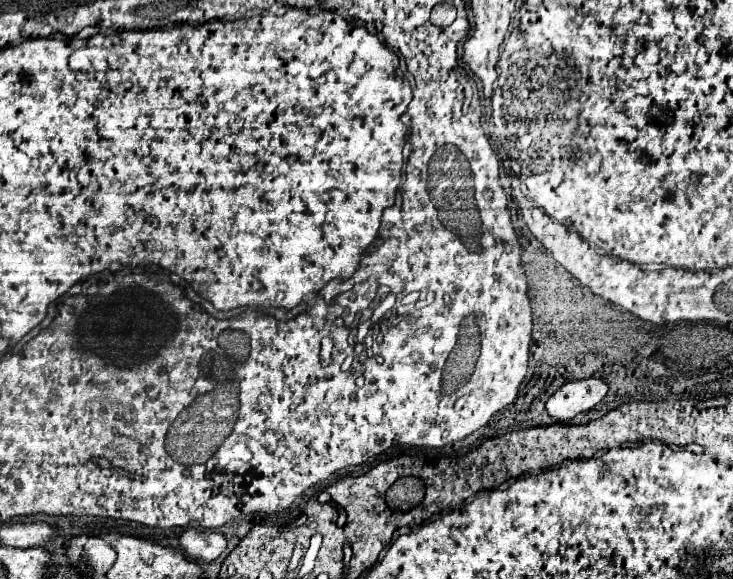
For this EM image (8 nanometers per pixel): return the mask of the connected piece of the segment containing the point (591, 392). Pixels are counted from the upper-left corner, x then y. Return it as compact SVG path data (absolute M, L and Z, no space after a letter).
M600 377L564 383L546 403L550 417L558 421L570 421L582 411L596 407L608 393L608 383Z

